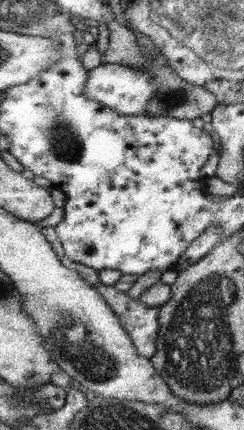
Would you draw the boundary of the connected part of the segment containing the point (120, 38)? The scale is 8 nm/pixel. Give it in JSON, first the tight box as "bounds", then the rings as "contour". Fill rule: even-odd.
{"bounds":[101,19,149,68],"contour":[[[113,19],[107,24],[109,30],[109,42],[107,51],[101,57],[103,64],[121,64],[135,68],[135,65],[147,65],[149,60],[141,54],[141,48],[137,43],[135,34],[127,27],[117,23]]]}

